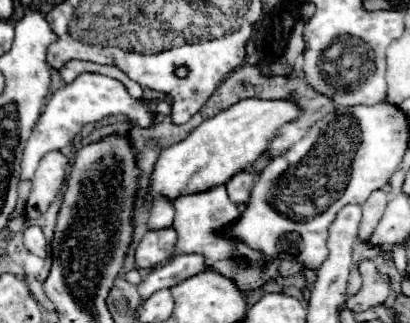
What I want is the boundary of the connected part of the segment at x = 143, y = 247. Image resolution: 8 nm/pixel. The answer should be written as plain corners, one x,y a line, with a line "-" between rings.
156,230
146,232
134,252
134,264
136,268
154,268
174,256
176,246
176,230

